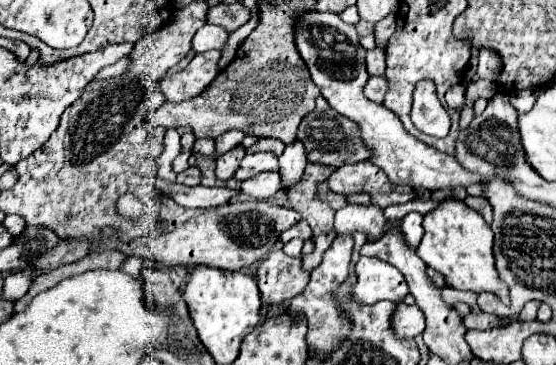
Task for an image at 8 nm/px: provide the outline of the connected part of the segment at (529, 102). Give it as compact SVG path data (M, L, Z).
M527 89L527 91L521 91L521 93L511 95L511 103L513 103L513 107L515 107L519 113L527 113L527 111L533 107L537 95L539 95L539 93L533 93L533 91Z

